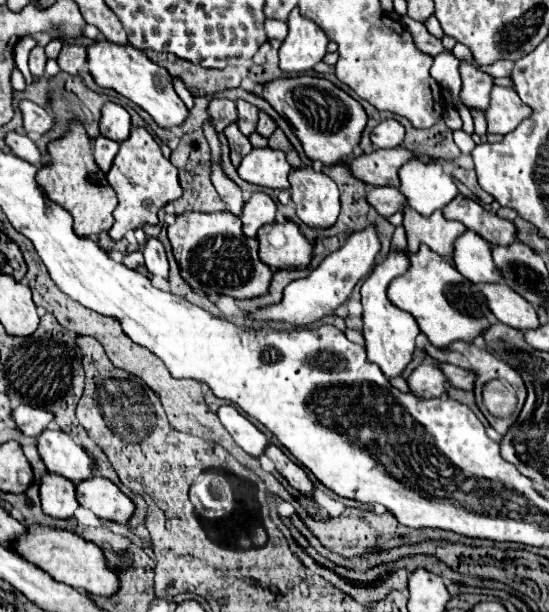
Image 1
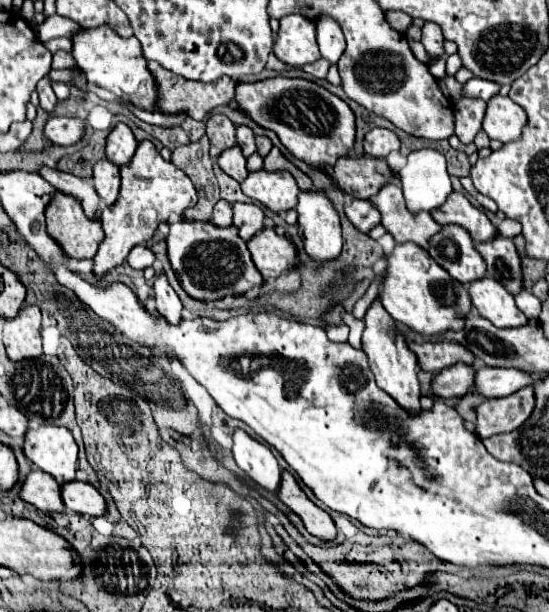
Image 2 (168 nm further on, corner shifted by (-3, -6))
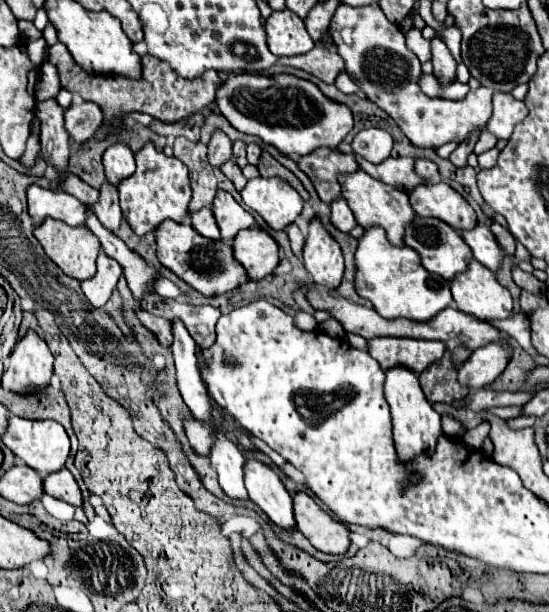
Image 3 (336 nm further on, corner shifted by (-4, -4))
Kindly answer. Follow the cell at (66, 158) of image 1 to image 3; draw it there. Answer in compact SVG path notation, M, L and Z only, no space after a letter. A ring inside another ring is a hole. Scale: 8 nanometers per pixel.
M46 218L34 230L34 236L40 240L44 252L64 270L64 274L80 282L94 276L100 242L86 226L72 228L62 220Z

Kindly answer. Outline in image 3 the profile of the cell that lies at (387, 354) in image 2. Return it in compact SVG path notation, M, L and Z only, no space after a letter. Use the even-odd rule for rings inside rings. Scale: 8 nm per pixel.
M394 366L390 370L384 372L386 374L386 382L384 382L384 396L390 404L390 412L392 412L392 426L394 426L394 440L396 440L396 450L400 460L408 460L414 458L420 452L432 452L436 446L436 440L442 432L440 426L440 414L432 408L432 404L426 400L420 384L418 384L418 376L404 366Z

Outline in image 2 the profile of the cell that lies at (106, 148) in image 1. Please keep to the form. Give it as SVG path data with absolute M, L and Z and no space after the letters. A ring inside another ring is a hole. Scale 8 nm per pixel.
M105 158L99 160L93 168L93 186L101 200L111 206L119 196L119 168L105 162Z

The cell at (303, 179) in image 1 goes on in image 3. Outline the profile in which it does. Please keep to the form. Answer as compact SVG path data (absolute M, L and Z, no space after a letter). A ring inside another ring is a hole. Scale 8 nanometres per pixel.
M318 218L308 224L308 236L302 250L302 260L316 284L326 284L336 288L344 272L344 258L340 244L330 236Z

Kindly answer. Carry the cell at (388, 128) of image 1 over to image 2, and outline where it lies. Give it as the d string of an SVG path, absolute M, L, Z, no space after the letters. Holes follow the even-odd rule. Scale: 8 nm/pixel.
M373 128L365 134L365 140L363 140L365 154L373 158L387 158L391 152L397 152L399 146L401 142L397 134L387 128Z

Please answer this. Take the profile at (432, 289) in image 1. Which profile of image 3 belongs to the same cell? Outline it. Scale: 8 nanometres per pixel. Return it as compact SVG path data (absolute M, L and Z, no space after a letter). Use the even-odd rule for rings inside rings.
M368 228L358 240L356 250L356 290L362 298L374 304L374 310L384 318L408 318L428 322L444 308L452 306L450 282L420 266L420 256L408 246L388 244L382 228Z

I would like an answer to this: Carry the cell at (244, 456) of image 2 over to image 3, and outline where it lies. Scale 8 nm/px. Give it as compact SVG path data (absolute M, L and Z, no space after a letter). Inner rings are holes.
M250 454L244 464L244 480L248 496L276 526L292 528L296 524L292 514L292 498L272 466Z

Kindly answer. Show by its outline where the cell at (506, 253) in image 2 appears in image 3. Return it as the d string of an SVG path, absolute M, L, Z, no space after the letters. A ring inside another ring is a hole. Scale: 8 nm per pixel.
M480 216L480 222L474 230L462 230L460 236L464 236L464 242L472 248L474 258L484 264L488 270L498 272L500 270L500 262L504 258L504 250L500 248L496 236L490 230L492 220L488 216Z

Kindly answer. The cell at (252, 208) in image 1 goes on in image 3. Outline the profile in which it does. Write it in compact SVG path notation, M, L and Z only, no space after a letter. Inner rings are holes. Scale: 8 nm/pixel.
M218 190L212 210L214 210L214 218L220 226L220 234L224 236L226 242L232 242L232 236L236 236L236 232L240 232L244 228L250 228L254 224L254 216L250 212L246 212L224 190Z

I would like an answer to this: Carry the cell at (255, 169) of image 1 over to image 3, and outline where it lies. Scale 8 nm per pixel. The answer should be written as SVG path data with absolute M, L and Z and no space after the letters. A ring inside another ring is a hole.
M252 178L240 196L244 204L256 210L274 230L284 230L302 212L302 198L286 180Z

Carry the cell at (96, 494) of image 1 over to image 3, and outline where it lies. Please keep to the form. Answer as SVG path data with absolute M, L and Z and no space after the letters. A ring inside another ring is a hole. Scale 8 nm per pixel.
M62 468L60 472L44 476L44 492L62 500L62 502L68 502L72 506L82 508L80 486L78 486L78 482L74 480L74 476L68 468Z

